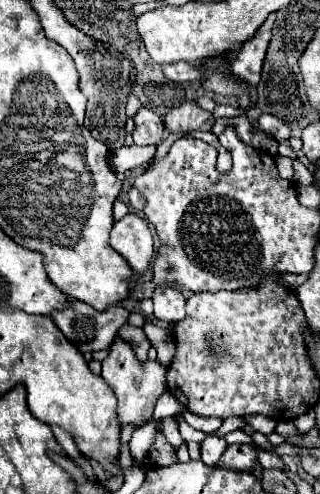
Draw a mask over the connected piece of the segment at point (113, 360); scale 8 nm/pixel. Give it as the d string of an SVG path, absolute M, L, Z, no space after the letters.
M122 337L114 339L108 357L102 361L102 377L118 397L118 419L122 425L134 423L138 427L150 419L154 403L158 401L160 393L166 389L166 371L167 368L157 360L148 360L143 364L142 369L142 365L138 363L138 359L134 355L132 343L128 343Z

